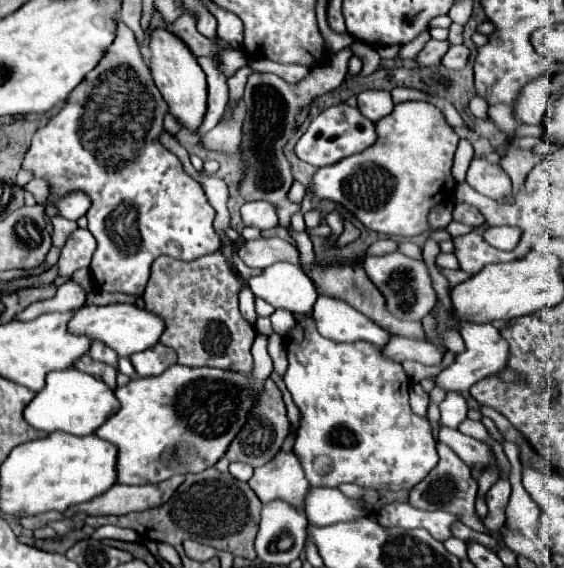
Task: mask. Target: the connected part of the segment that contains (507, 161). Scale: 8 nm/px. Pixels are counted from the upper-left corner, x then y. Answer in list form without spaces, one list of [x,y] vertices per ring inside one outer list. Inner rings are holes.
[[[509,146],[507,154],[499,160],[499,166],[503,170],[507,170],[511,182],[513,182],[514,190],[519,190],[523,186],[523,180],[525,176],[529,174],[529,170],[541,160],[541,156],[533,154],[531,150],[519,150],[519,148],[513,148]]]

